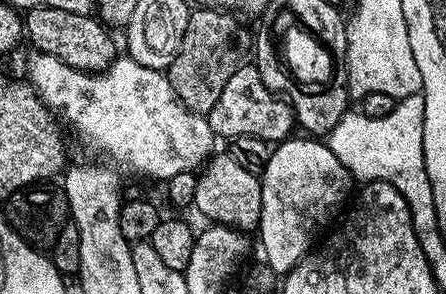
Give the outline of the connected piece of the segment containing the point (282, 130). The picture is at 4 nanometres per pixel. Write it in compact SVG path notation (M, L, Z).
M242 65L231 73L231 81L219 93L219 101L208 113L208 121L218 140L232 141L239 137L259 137L265 143L277 145L290 138L295 131L293 108L284 99L263 85L263 77L256 65Z

